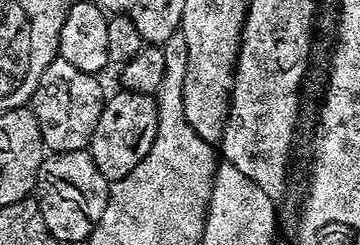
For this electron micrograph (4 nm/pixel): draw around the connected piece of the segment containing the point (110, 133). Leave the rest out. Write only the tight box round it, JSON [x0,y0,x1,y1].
[89,89,157,183]

